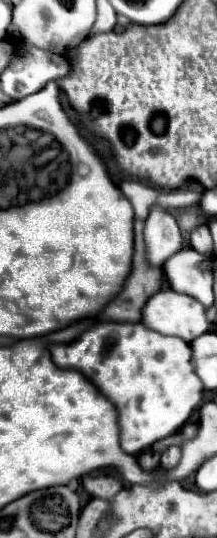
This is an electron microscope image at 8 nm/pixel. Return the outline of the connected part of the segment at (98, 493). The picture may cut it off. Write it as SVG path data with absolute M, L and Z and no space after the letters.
M108 474L82 476L82 484L88 490L88 494L92 494L96 498L104 498L104 500L112 500L122 488L122 482L116 480L114 476L108 476Z

